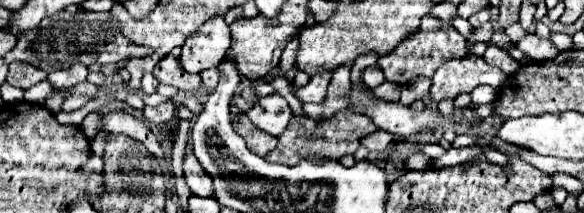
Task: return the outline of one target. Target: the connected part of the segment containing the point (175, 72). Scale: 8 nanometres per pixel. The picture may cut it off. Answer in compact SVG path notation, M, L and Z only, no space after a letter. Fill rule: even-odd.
M174 48L168 56L164 56L164 60L160 60L152 72L162 84L176 86L178 90L184 90L184 92L194 92L202 84L198 74L192 76L192 74L184 72L184 68L180 64L180 48Z

